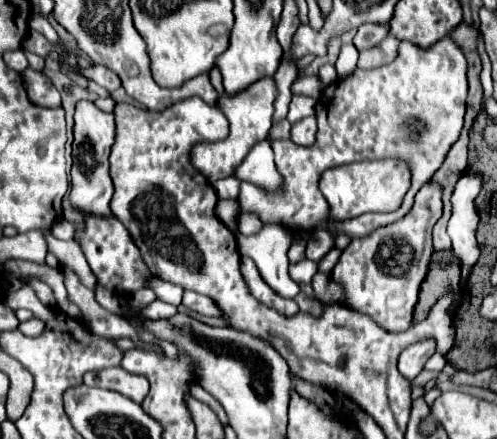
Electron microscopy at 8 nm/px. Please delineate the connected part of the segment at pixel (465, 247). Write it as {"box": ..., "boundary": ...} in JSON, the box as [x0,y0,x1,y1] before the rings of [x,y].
{"box":[447,176,481,266],"boundary":[[[463,176],[455,184],[453,190],[453,214],[449,218],[447,232],[453,240],[451,252],[455,254],[459,266],[473,266],[479,258],[479,246],[475,240],[475,230],[477,230],[477,212],[473,206],[475,196],[481,190],[481,180],[479,176]]]}

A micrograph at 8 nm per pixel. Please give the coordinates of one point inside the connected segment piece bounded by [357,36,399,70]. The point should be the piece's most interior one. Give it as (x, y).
(383, 54)

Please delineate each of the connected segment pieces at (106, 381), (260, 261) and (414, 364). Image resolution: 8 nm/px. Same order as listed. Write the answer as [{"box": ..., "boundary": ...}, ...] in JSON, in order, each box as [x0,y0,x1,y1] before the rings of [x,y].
[{"box":[83,366,149,402],"boundary":[[[121,366],[99,370],[99,372],[87,372],[83,376],[83,382],[87,386],[119,392],[119,394],[131,398],[133,402],[141,402],[149,392],[147,378],[143,378],[141,374],[129,374]]]},{"box":[237,224,299,299],"boundary":[[[265,224],[261,232],[253,236],[237,234],[239,254],[251,256],[259,268],[261,278],[284,298],[292,299],[299,292],[299,286],[289,278],[287,250],[291,246],[291,232],[283,226]]]},{"box":[399,340,435,380],"boundary":[[[423,340],[423,342],[417,342],[409,348],[405,348],[399,356],[399,372],[407,380],[413,380],[423,370],[425,362],[431,358],[433,352],[435,352],[435,342],[433,340]]]}]

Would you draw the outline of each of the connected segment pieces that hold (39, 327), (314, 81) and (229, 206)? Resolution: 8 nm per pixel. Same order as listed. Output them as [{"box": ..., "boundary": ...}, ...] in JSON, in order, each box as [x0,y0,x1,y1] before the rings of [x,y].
[{"box":[19,320,45,338],"boundary":[[[27,320],[27,322],[21,322],[21,324],[19,324],[19,330],[21,330],[23,334],[27,334],[27,336],[35,338],[35,336],[43,334],[45,324],[43,324],[41,320]]]},{"box":[291,75,320,99],"boundary":[[[298,75],[292,84],[291,92],[293,95],[306,95],[319,99],[320,92],[320,79],[318,76],[300,76]]]},{"box":[215,200,241,232],"boundary":[[[219,200],[215,214],[221,218],[223,224],[227,224],[227,228],[231,232],[237,230],[237,220],[239,220],[239,214],[241,214],[241,206],[239,206],[237,200]]]}]

